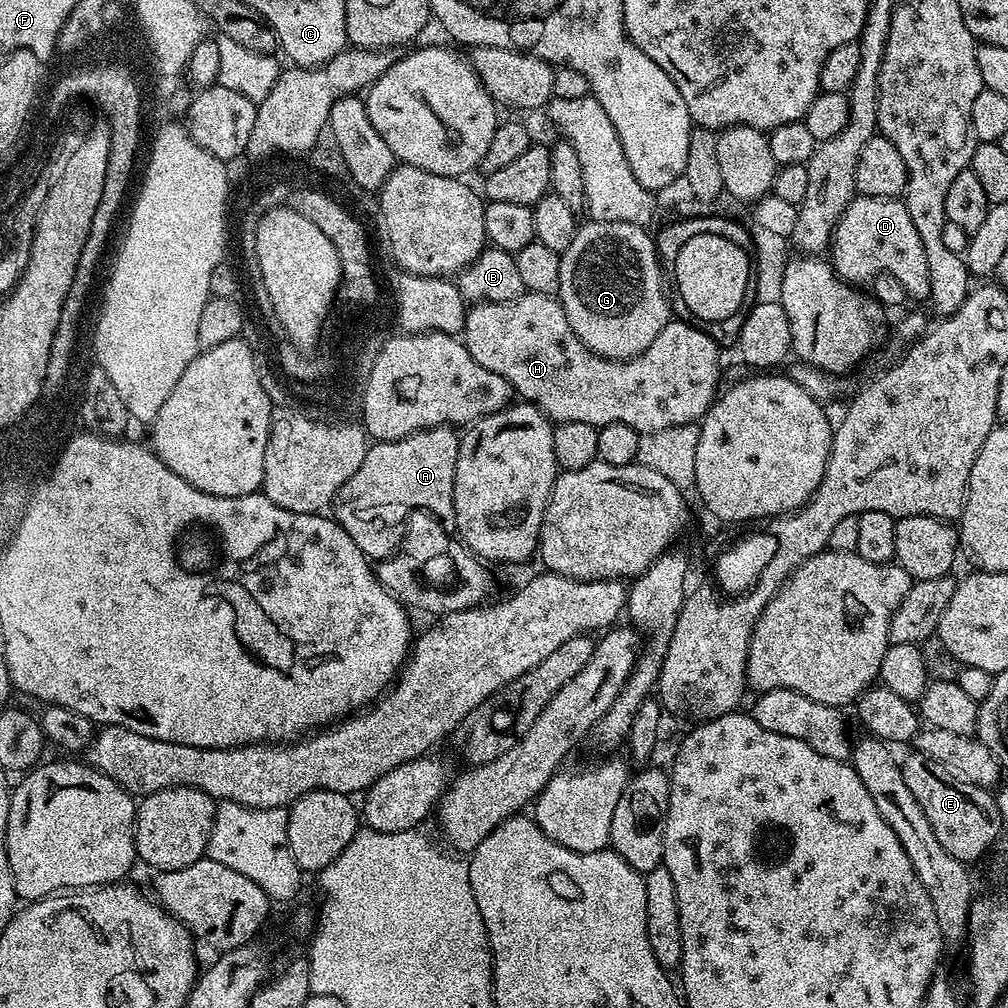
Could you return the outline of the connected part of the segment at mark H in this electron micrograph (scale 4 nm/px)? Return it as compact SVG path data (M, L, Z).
M525 292L510 302L469 307L464 318L462 339L478 366L494 374L502 374L521 401L535 404L556 424L586 422L599 426L626 422L626 426L634 426L634 430L643 434L666 430L666 426L695 424L703 420L718 396L716 387L720 384L721 349L695 323L675 318L669 319L658 338L654 338L642 354L628 360L608 360L597 352L591 352L580 341L578 334L574 334L559 299Z

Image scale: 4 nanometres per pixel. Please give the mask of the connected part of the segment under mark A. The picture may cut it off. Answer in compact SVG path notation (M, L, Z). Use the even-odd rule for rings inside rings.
M452 426L424 428L401 440L385 440L369 447L362 466L338 490L334 501L334 519L350 534L360 540L360 524L356 524L356 508L368 508L368 504L388 504L388 500L404 500L404 504L428 504L425 511L440 520L447 530L455 529L454 518L454 470L458 462L460 436Z

